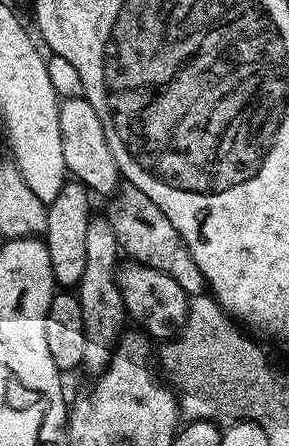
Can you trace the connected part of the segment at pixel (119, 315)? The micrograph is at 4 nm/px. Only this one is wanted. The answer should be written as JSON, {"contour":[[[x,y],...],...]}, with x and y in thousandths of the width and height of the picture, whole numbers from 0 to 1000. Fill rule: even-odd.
{"contour":[[[315,491],[308,516],[294,525],[294,561],[301,563],[294,614],[280,614],[280,632],[266,641],[280,713],[294,731],[294,803],[284,823],[304,825],[315,839],[339,839],[370,825],[412,758],[446,726],[439,688],[419,668],[405,626],[405,594],[415,590],[419,563],[381,491]]]}

